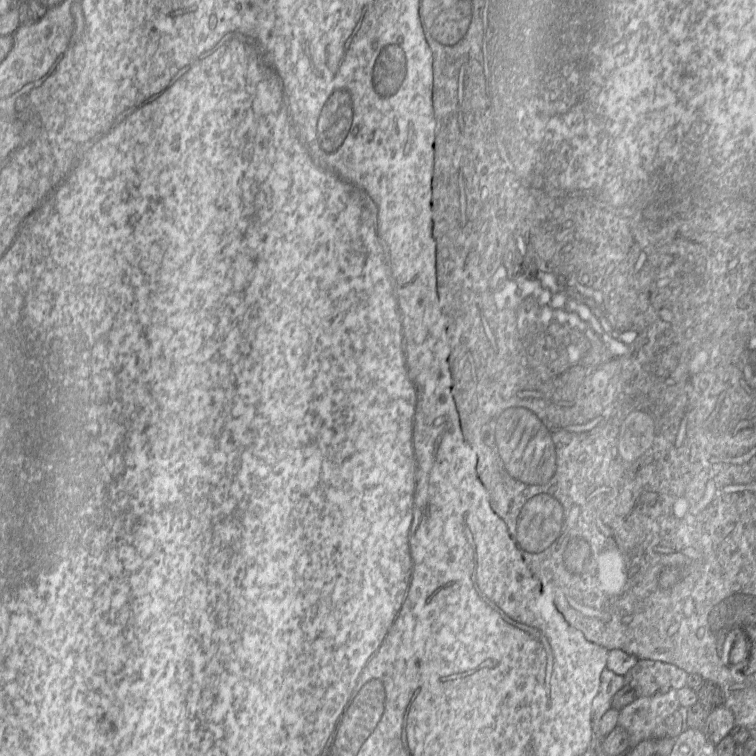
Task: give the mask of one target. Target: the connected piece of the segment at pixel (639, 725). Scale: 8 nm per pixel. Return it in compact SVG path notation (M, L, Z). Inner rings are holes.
M670 689L665 694L636 697L633 702L622 708L618 726L627 731L630 749L643 740L651 739L657 725L679 708L676 689Z

